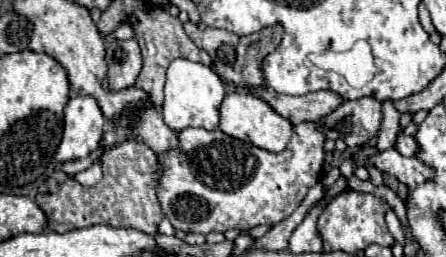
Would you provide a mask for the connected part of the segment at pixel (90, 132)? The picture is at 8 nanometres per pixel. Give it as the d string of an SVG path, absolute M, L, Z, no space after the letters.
M74 96L64 110L64 136L54 156L58 162L86 158L104 134L104 114L94 96Z

